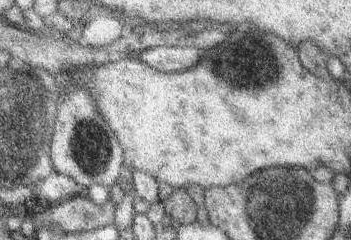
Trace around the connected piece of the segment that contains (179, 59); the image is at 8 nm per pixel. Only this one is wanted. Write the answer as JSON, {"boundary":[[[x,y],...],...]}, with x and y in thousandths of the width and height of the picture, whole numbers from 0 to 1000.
{"boundary":[[[507,183],[501,192],[444,192],[407,204],[390,229],[390,250],[416,279],[450,296],[521,296],[567,254],[570,204],[547,188]]]}

